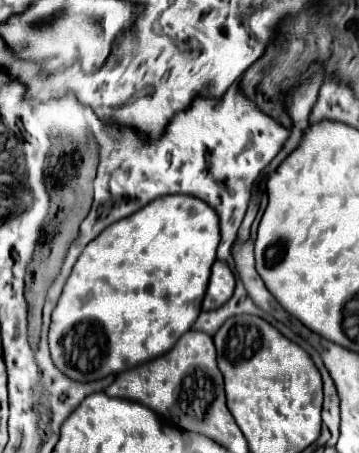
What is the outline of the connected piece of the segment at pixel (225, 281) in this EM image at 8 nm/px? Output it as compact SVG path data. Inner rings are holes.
M215 261L211 267L211 277L209 277L209 287L203 299L203 311L211 311L227 303L235 291L235 277L227 263Z

